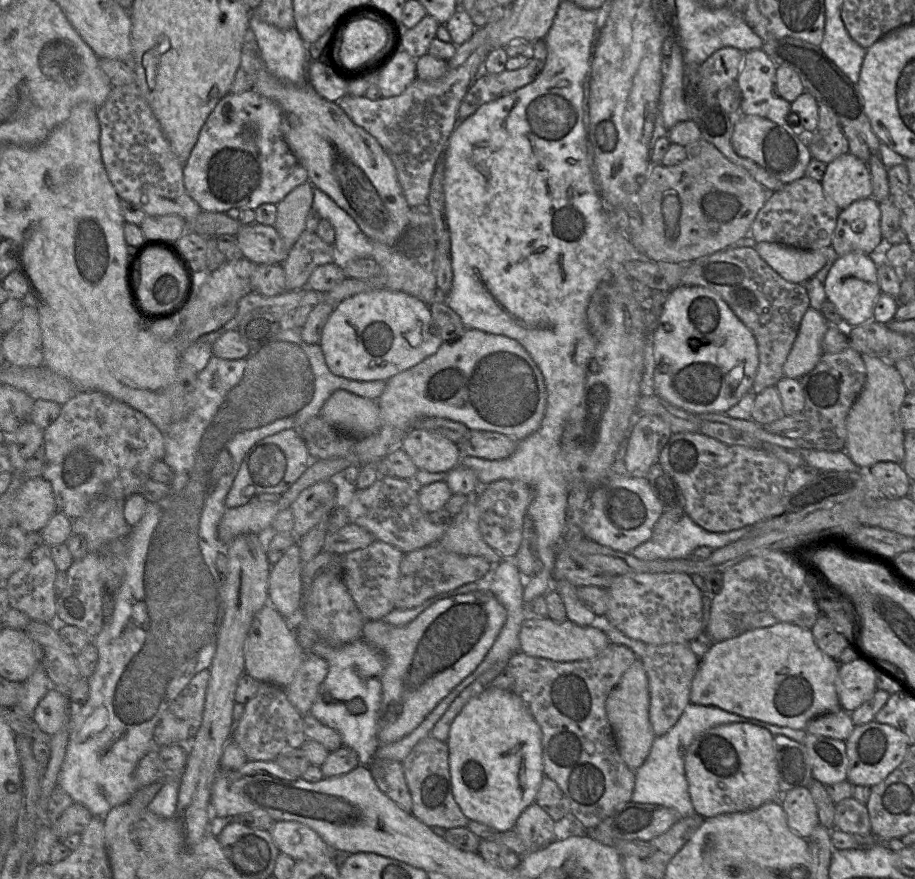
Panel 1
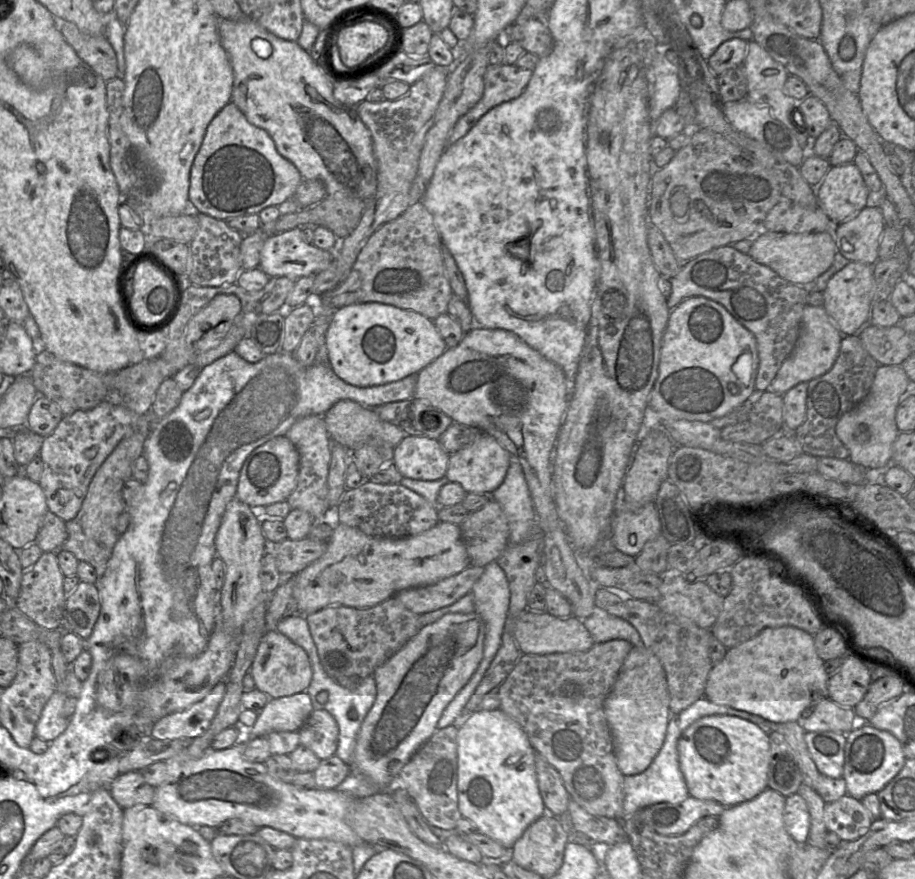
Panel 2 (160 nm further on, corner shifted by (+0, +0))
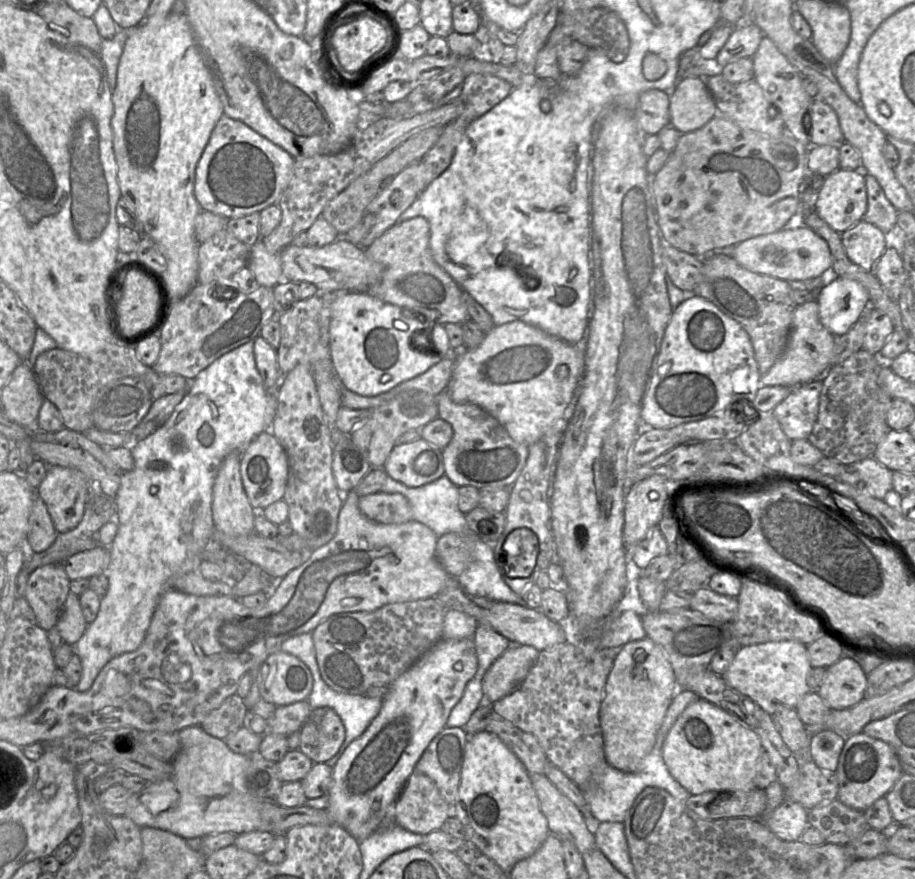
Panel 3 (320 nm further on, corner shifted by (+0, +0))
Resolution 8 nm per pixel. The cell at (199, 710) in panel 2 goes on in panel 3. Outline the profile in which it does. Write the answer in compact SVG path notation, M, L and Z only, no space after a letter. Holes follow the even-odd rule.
M236 693L229 696L219 708L212 710L200 723L210 736L226 740L240 727L247 725L250 712Z

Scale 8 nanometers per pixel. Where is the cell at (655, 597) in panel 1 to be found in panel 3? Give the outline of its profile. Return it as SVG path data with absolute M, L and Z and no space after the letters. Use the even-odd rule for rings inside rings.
M703 587L692 595L691 609L717 622L731 622L738 609L736 597L725 596Z

